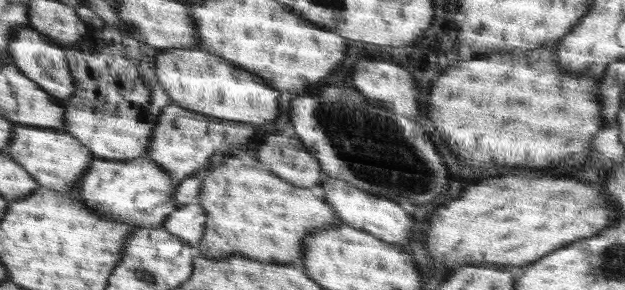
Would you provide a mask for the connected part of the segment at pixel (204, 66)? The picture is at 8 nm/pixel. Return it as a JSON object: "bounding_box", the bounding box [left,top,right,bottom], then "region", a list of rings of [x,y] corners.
{"bounding_box":[157,46,283,125],"region":[[[191,46],[159,50],[157,68],[163,91],[170,96],[174,105],[185,110],[227,121],[257,125],[269,125],[281,114],[277,97],[281,101],[283,93],[277,93],[275,88],[258,75],[202,48]]]}

